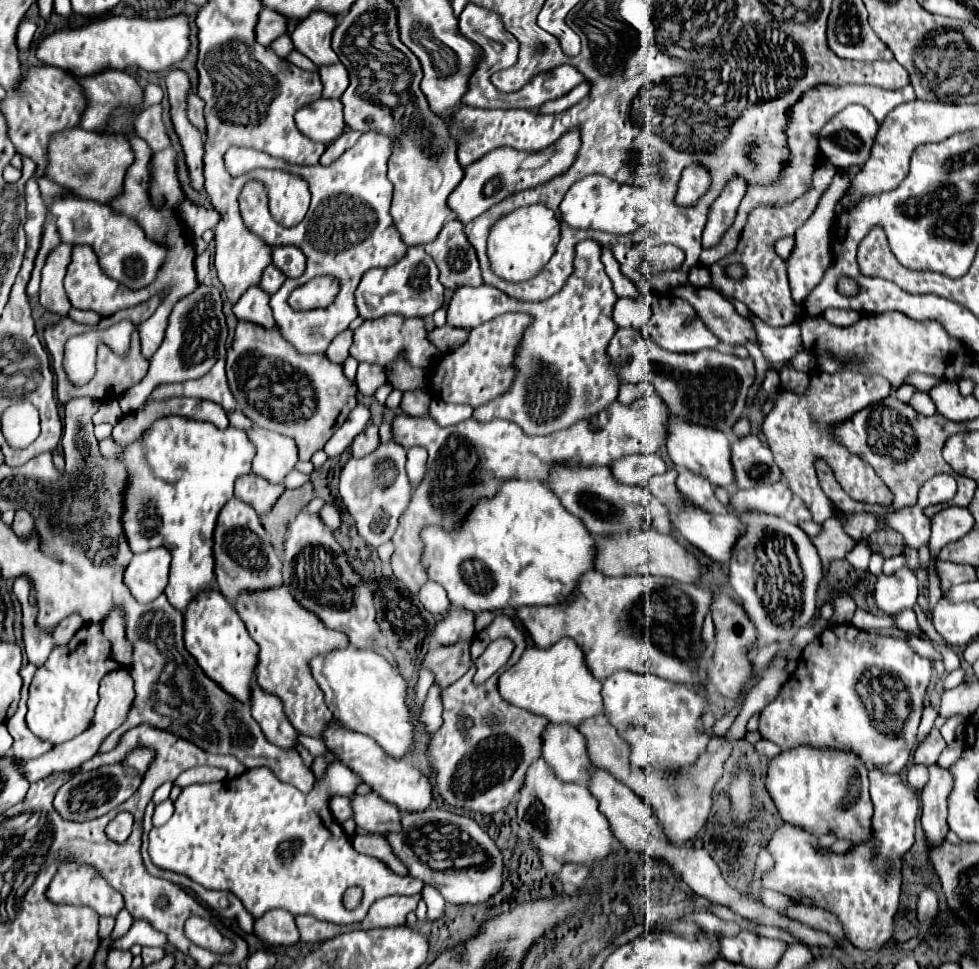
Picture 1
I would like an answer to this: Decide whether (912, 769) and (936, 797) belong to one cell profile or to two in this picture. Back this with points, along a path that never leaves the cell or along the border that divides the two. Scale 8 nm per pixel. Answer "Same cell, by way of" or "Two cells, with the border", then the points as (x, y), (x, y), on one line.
Two cells, with the border (919, 794), (921, 790), (926, 786), (927, 780), (929, 780), (929, 769), (927, 768), (927, 766)

